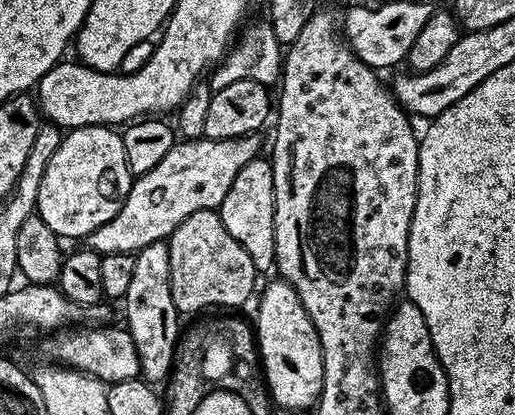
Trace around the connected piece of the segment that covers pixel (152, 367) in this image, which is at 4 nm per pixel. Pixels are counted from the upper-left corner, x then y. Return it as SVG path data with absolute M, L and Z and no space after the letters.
M164 241L151 244L137 251L135 272L127 288L123 305L125 305L125 322L131 340L139 352L141 378L150 384L164 383L173 369L173 357L179 341L177 318L179 311L171 296L171 260L169 248Z

